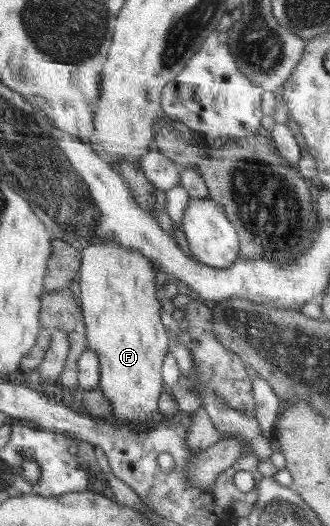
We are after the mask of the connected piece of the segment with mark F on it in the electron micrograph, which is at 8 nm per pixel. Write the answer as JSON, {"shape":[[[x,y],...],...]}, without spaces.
{"shape":[[[91,242],[87,248],[81,251],[82,261],[78,271],[79,289],[80,289],[80,308],[82,309],[82,315],[85,323],[85,336],[87,339],[86,348],[90,348],[97,353],[99,357],[99,384],[98,389],[103,393],[105,398],[110,400],[113,408],[113,417],[119,422],[124,421],[135,422],[139,420],[141,424],[145,422],[152,422],[153,415],[157,412],[158,400],[166,388],[164,380],[162,379],[162,365],[165,355],[168,353],[168,331],[163,327],[160,319],[160,310],[165,310],[161,303],[157,300],[157,288],[156,274],[153,263],[146,257],[143,256],[138,250],[126,250],[121,244],[115,244],[114,242]]]}

